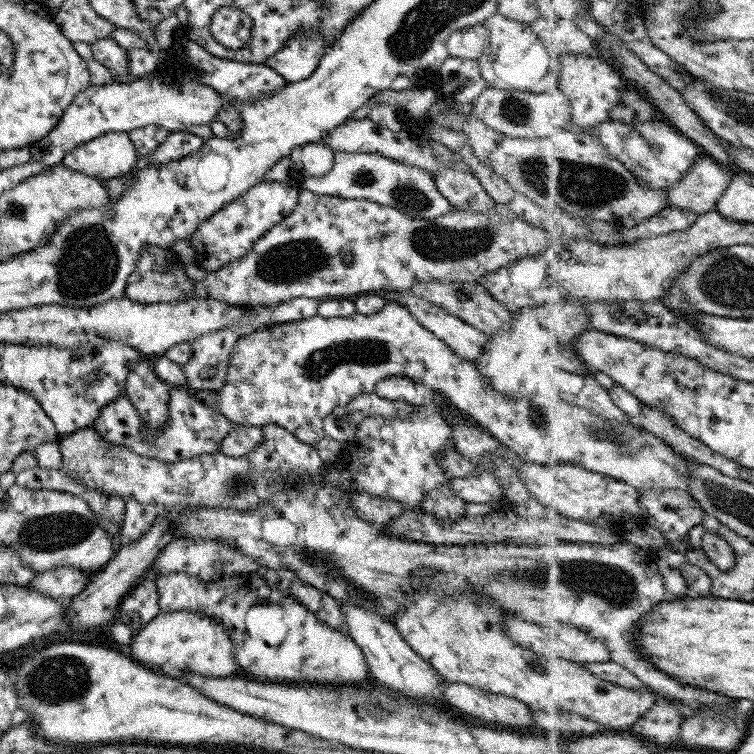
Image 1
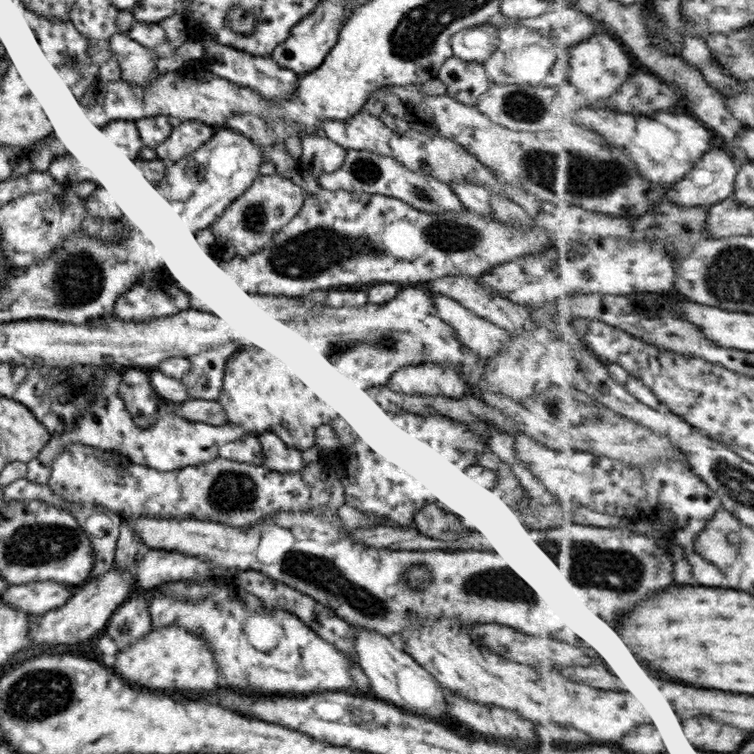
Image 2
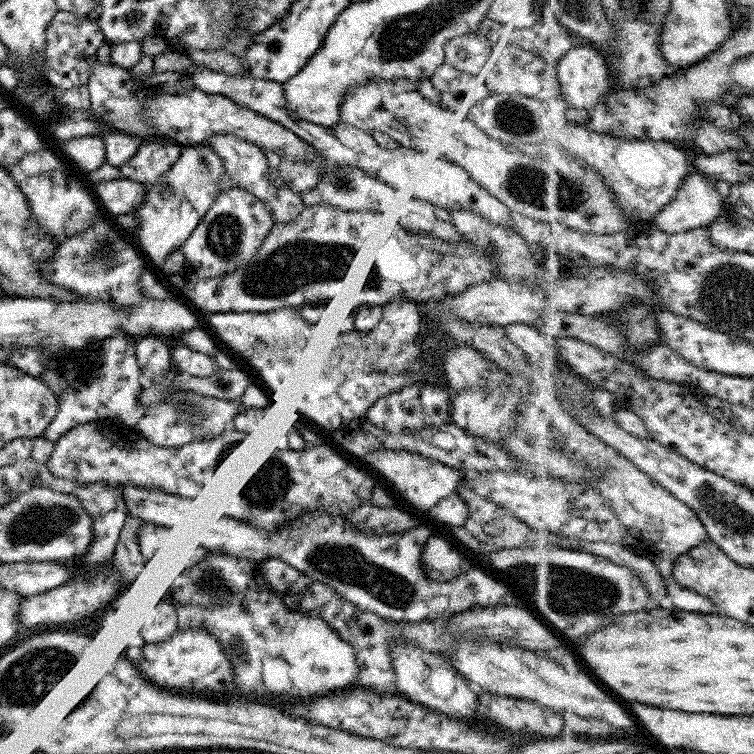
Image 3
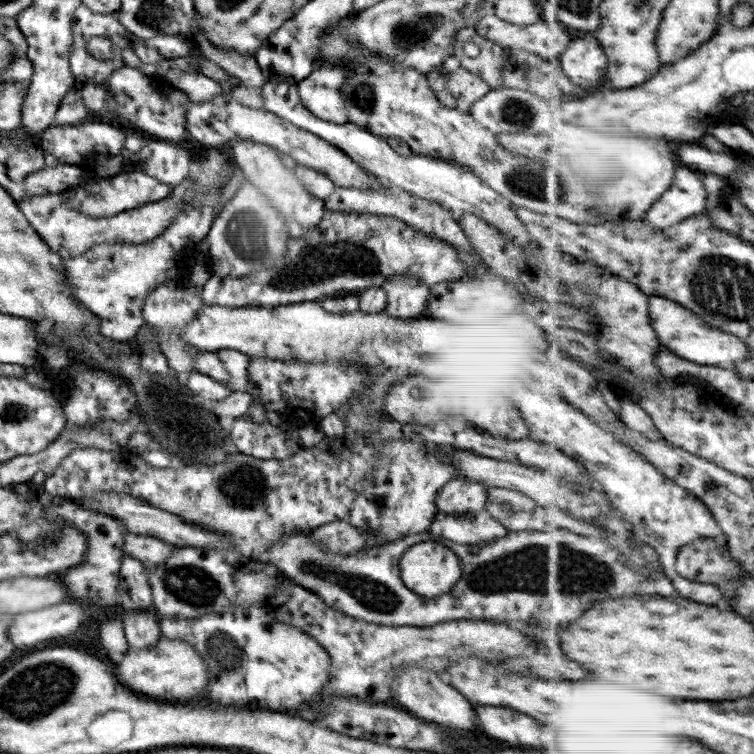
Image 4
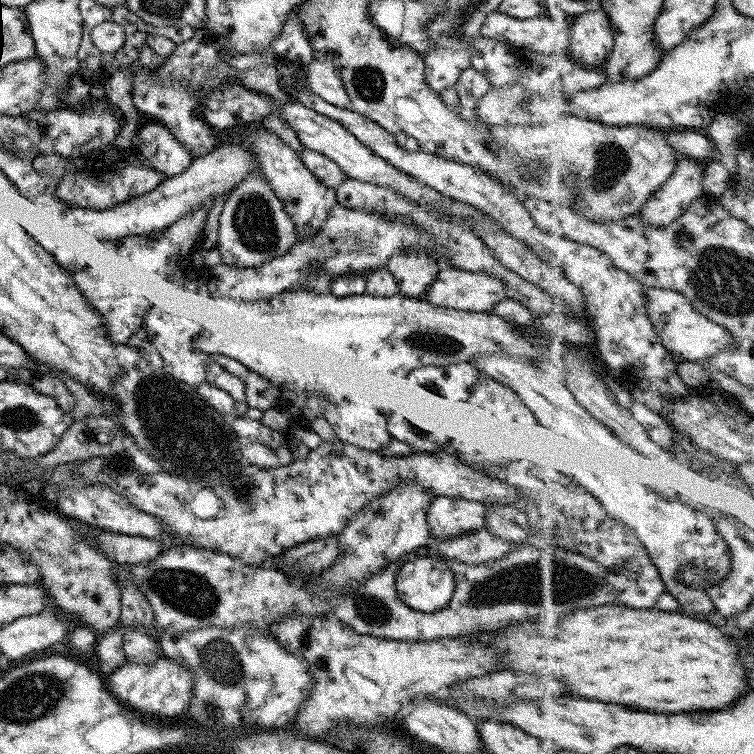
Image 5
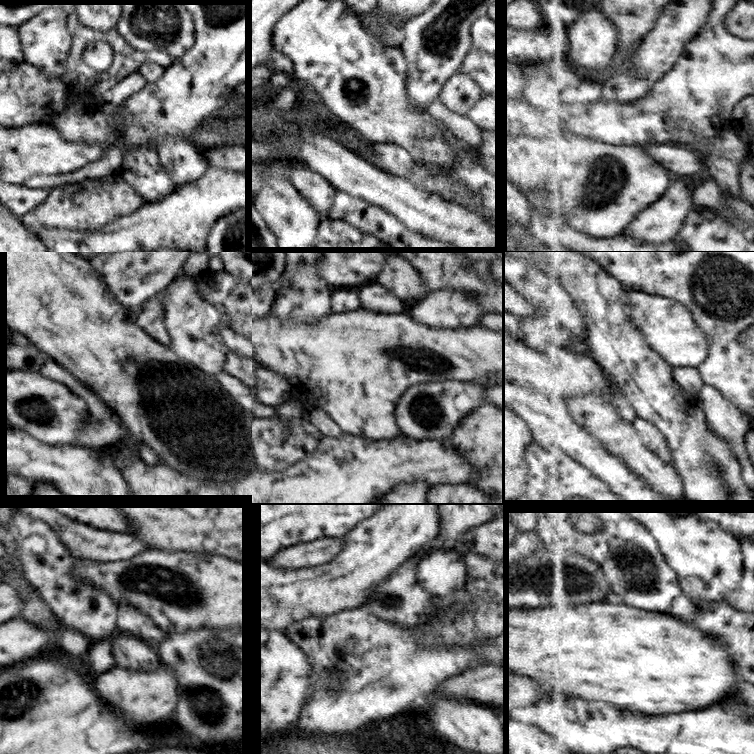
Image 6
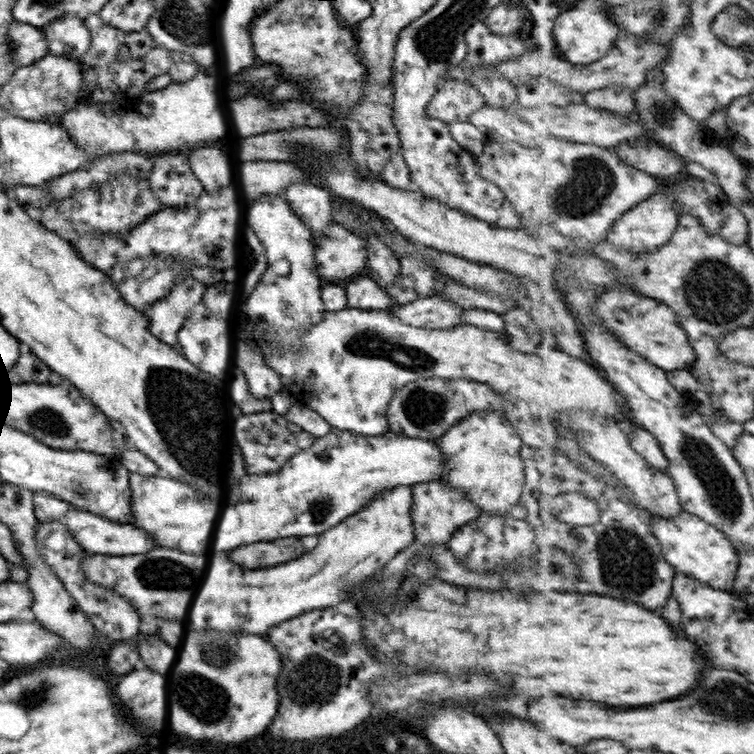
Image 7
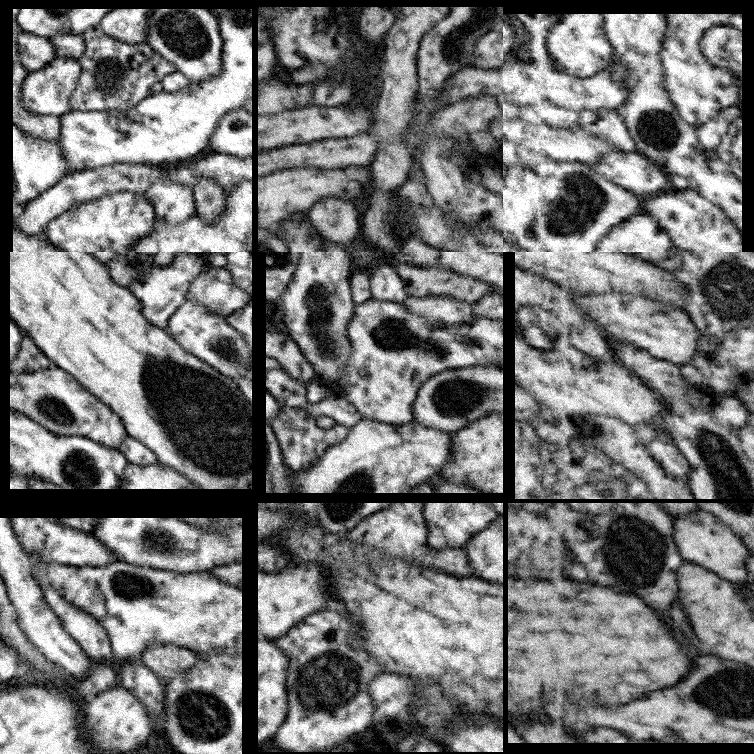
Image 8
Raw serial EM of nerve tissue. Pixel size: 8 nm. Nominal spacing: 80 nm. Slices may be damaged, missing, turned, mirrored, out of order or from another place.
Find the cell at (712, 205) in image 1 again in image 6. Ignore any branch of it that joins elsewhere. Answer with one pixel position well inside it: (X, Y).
(661, 223)

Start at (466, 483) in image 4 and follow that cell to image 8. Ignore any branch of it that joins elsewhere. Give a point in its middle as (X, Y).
(451, 517)

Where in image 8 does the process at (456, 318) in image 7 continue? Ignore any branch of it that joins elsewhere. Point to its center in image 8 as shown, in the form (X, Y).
(439, 311)

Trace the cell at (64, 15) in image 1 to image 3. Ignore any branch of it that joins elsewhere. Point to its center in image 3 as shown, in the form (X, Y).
(68, 39)

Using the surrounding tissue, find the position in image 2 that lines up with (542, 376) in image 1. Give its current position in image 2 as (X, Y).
(555, 364)

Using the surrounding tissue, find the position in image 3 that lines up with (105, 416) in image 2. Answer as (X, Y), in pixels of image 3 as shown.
(115, 389)

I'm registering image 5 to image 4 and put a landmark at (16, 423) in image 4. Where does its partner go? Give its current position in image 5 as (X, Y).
(14, 427)

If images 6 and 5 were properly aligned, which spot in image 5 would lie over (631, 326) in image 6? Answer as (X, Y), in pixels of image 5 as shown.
(633, 320)

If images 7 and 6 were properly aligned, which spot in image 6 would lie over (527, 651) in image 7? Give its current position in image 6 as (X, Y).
(540, 661)

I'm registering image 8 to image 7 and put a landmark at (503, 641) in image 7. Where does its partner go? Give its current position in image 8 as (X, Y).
(516, 630)

